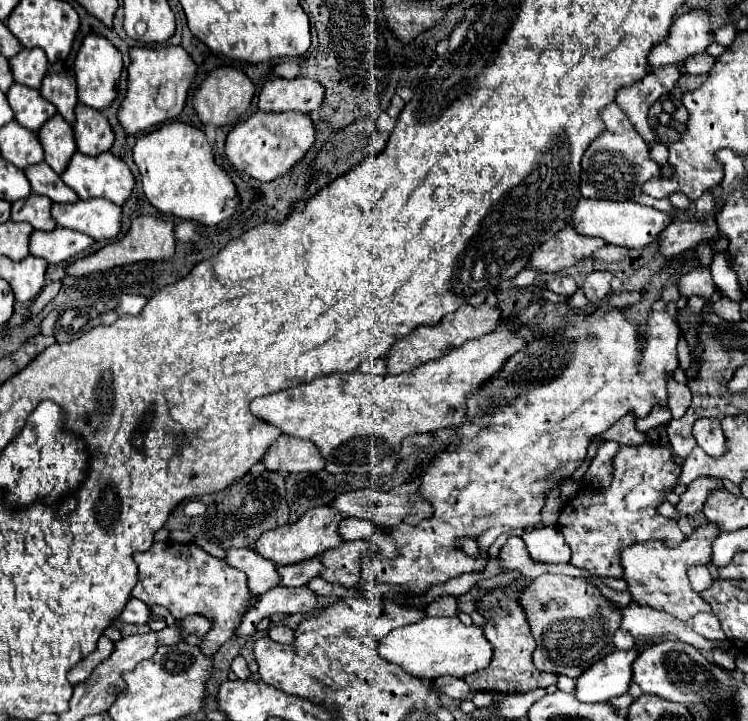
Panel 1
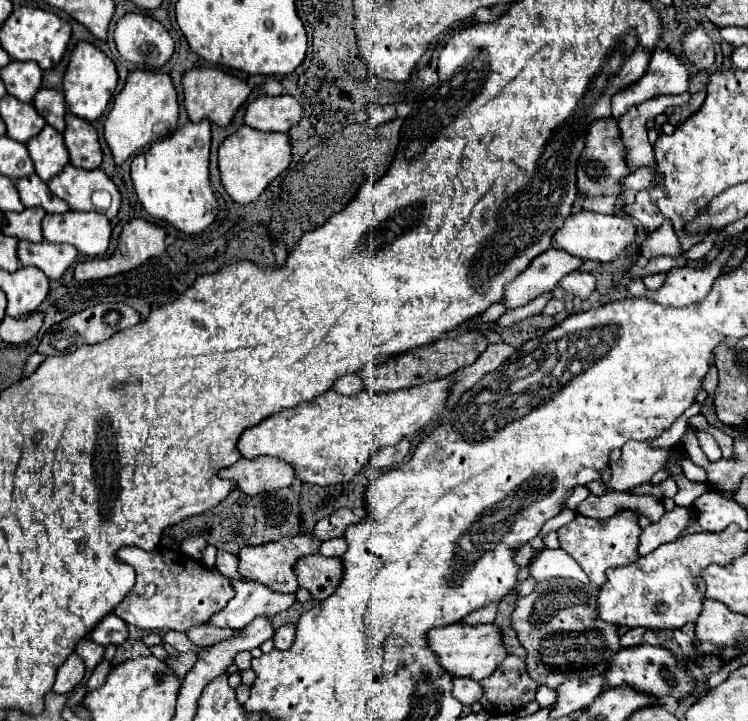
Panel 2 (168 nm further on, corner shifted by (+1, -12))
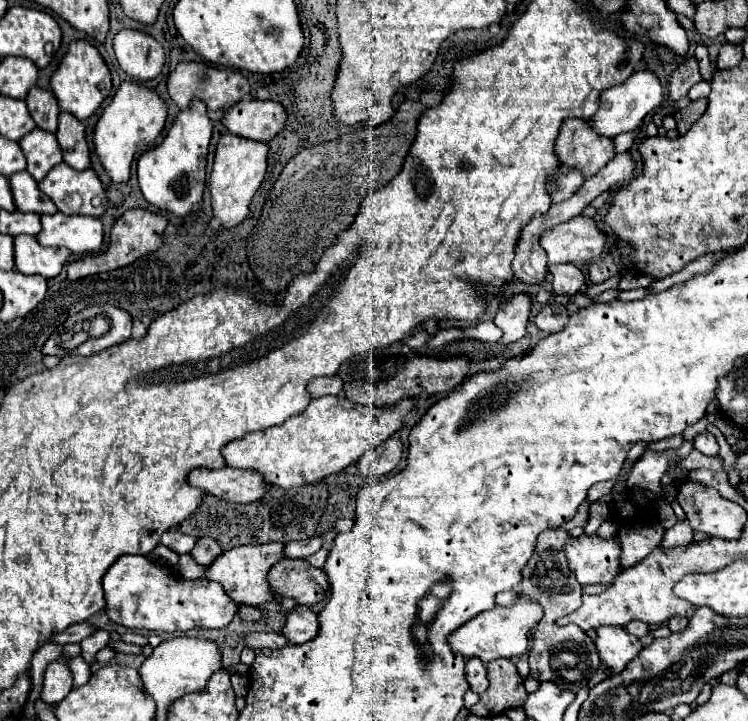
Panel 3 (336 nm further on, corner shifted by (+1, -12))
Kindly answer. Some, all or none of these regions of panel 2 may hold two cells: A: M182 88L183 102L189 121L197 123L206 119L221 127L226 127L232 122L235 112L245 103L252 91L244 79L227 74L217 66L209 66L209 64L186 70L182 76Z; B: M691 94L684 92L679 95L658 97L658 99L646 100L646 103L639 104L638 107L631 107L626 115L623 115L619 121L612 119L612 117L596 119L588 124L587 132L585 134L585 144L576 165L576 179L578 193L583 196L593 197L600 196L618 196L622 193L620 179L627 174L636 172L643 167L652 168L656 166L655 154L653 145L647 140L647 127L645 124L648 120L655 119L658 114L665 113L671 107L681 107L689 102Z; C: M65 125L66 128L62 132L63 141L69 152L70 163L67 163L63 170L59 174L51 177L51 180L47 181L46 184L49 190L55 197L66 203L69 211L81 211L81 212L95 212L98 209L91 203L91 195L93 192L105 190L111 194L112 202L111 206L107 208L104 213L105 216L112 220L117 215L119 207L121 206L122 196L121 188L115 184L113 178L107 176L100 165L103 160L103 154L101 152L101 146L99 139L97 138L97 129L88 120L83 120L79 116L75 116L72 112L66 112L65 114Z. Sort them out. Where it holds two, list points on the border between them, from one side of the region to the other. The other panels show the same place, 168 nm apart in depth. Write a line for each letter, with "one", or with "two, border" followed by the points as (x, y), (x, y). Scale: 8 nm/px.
A: one
B: two, border (618, 121), (617, 124), (623, 144), (623, 161), (630, 172)
C: two, border (70, 163), (84, 169), (99, 168)

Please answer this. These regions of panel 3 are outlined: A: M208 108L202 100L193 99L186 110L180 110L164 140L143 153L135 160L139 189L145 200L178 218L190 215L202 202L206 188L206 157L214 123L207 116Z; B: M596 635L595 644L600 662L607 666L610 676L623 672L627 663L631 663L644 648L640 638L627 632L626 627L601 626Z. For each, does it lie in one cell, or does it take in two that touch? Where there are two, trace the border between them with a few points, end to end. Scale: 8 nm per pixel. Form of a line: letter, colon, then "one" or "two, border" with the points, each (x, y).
A: one
B: one

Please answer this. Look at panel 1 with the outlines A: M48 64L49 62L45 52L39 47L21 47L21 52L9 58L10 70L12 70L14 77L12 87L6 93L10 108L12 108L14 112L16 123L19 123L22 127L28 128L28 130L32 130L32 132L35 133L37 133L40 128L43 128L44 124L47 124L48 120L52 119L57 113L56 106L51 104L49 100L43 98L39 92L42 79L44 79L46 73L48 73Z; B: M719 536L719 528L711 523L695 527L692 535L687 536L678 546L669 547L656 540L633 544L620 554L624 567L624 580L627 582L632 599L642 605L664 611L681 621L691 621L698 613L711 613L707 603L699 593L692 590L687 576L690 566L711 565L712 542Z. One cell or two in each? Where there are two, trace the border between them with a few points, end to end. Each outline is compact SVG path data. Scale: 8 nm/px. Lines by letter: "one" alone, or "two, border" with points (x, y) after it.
A: two, border (14, 81), (26, 85), (38, 89)
B: one

